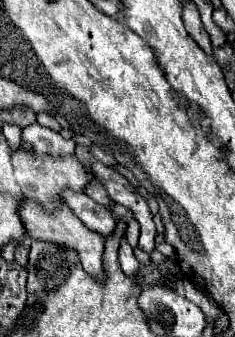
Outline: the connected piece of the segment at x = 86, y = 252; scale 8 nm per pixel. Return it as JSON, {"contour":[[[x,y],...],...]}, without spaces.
{"contour":[[[24,202],[20,206],[20,218],[30,234],[30,238],[34,240],[44,240],[44,242],[54,242],[54,244],[60,244],[60,246],[66,246],[66,248],[72,248],[78,252],[78,258],[80,258],[80,264],[82,268],[94,276],[98,282],[106,282],[106,272],[104,272],[104,242],[106,238],[90,228],[86,228],[76,216],[74,212],[68,208],[68,206],[62,206],[60,210],[54,210],[54,212],[46,212],[42,206],[38,206],[36,202]]]}

